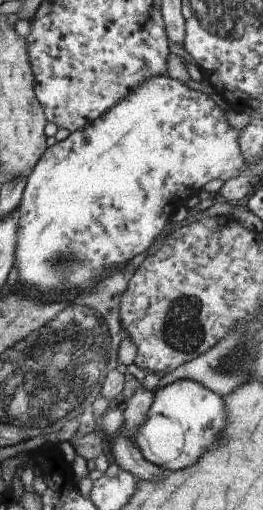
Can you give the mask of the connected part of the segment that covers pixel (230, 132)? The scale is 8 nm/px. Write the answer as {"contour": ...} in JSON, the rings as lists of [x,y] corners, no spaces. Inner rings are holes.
{"contour":[[[167,73],[155,75],[134,90],[129,97],[121,99],[112,110],[108,110],[84,129],[71,132],[65,140],[56,142],[53,146],[47,148],[45,154],[42,155],[41,161],[37,163],[33,173],[29,175],[27,188],[19,205],[21,228],[19,229],[16,263],[19,268],[18,281],[22,284],[32,285],[38,291],[42,291],[43,294],[40,299],[44,303],[67,301],[65,294],[58,295],[48,293],[48,291],[72,291],[74,289],[74,293],[76,293],[76,289],[80,289],[77,295],[82,297],[84,292],[81,289],[86,289],[88,285],[91,288],[116,269],[123,270],[130,259],[144,253],[156,241],[156,237],[158,238],[158,235],[164,231],[164,227],[170,223],[177,209],[184,205],[189,197],[196,196],[206,183],[210,183],[212,179],[221,179],[225,182],[227,179],[237,178],[245,175],[246,169],[247,165],[245,164],[245,157],[241,154],[238,131],[226,121],[224,110],[210,97],[210,94],[196,91],[182,81],[172,79]]]}

